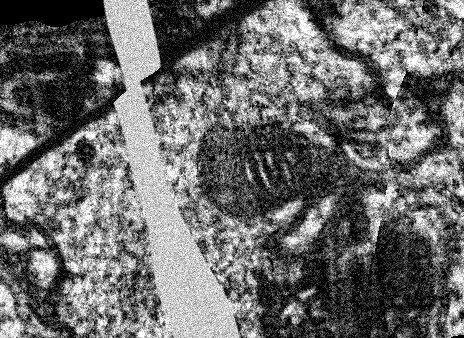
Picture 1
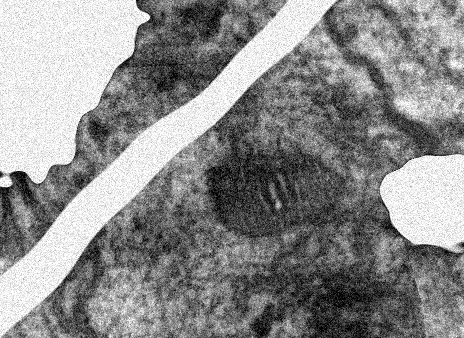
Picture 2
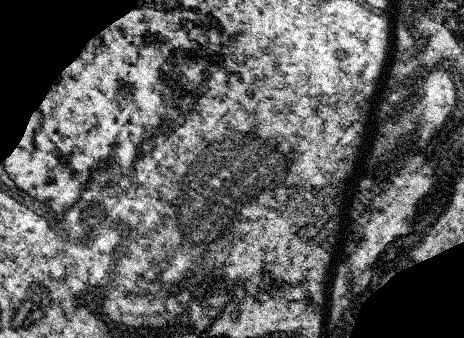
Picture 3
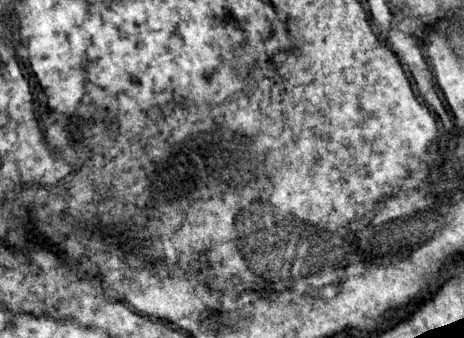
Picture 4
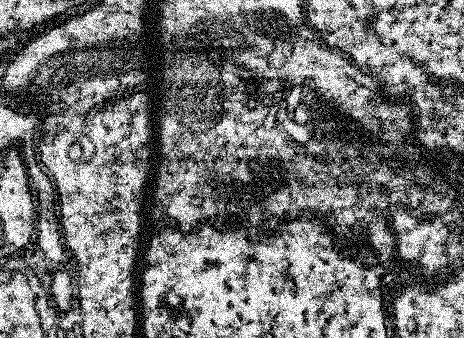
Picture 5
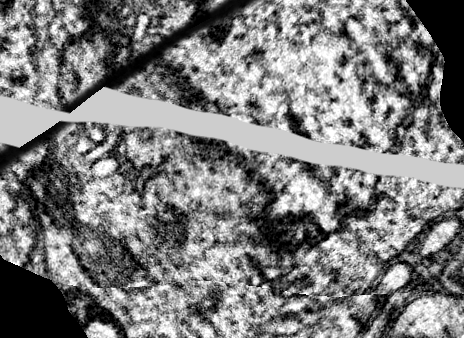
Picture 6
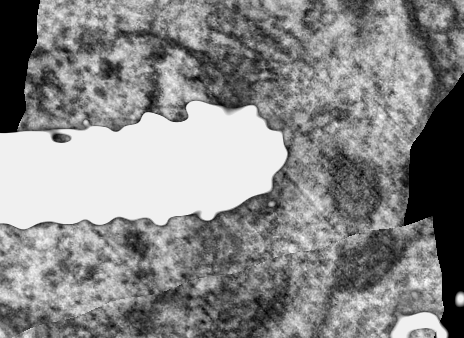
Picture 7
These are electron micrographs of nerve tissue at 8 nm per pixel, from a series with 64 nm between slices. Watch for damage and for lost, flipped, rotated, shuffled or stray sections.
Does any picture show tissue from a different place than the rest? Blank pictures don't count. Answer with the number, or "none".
none

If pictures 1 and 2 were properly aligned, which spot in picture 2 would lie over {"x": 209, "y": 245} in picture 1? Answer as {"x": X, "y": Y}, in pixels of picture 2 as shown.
{"x": 206, "y": 260}

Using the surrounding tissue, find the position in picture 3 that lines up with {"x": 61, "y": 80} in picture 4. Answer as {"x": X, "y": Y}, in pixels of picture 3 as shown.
{"x": 52, "y": 184}

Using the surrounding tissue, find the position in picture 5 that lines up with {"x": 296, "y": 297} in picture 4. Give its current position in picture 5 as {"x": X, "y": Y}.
{"x": 174, "y": 27}

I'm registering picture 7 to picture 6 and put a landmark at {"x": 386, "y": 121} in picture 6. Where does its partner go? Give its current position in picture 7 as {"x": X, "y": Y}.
{"x": 81, "y": 68}

